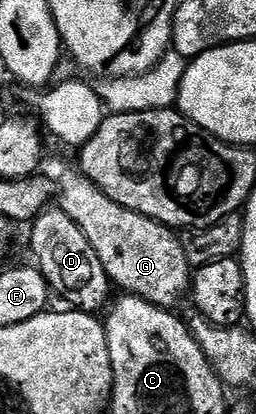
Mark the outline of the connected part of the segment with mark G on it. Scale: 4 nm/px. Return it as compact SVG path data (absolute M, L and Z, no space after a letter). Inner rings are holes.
M49 158L42 167L45 178L56 188L59 210L86 233L86 241L94 245L102 269L121 292L136 295L155 307L176 309L183 299L189 298L194 269L186 261L179 234L158 221L134 213L106 197L85 175L60 159Z

